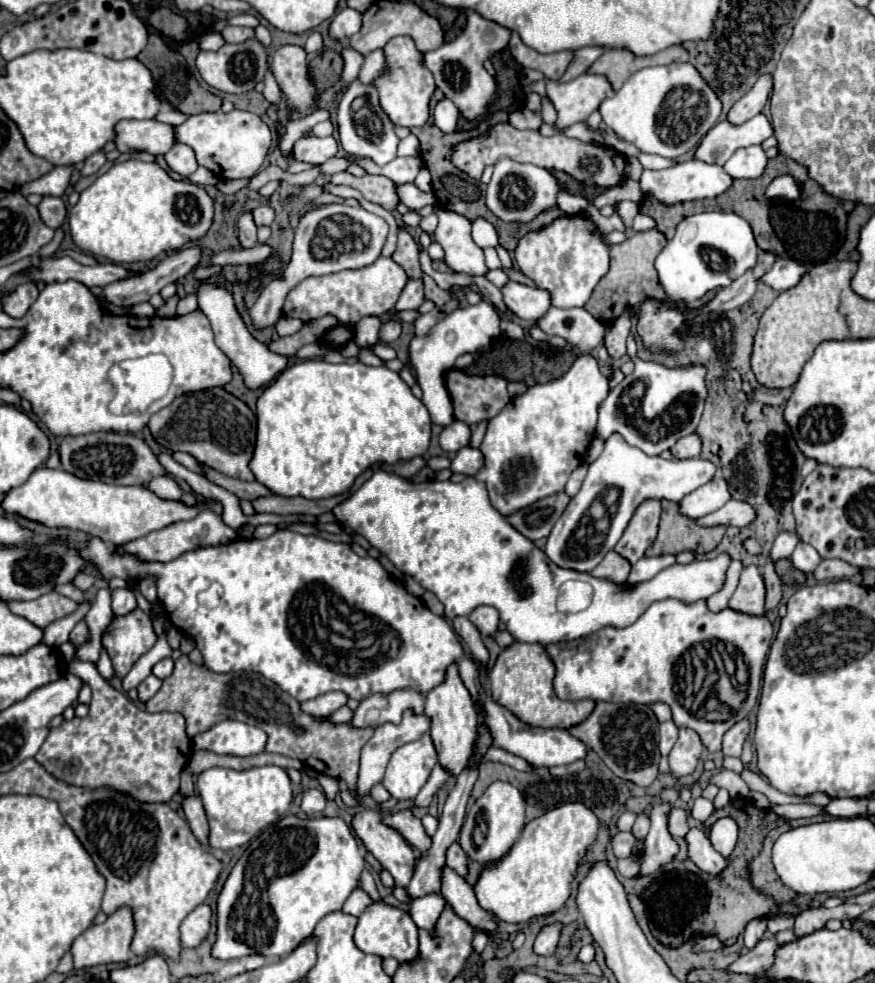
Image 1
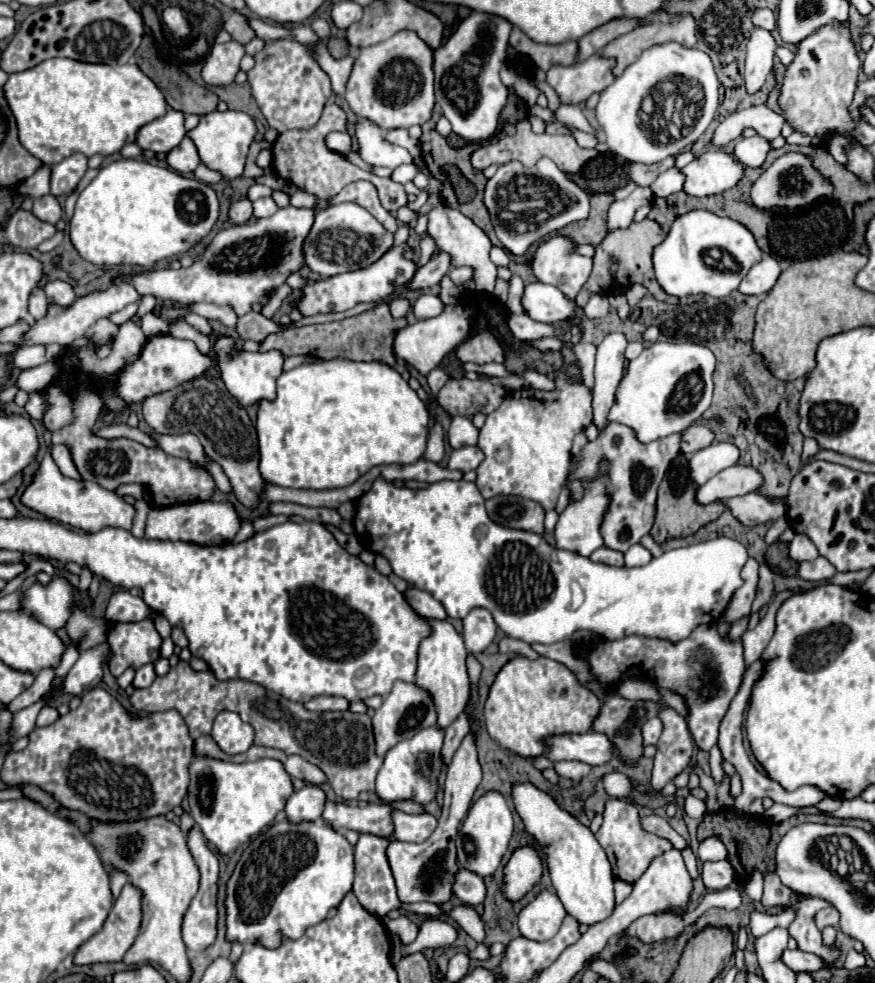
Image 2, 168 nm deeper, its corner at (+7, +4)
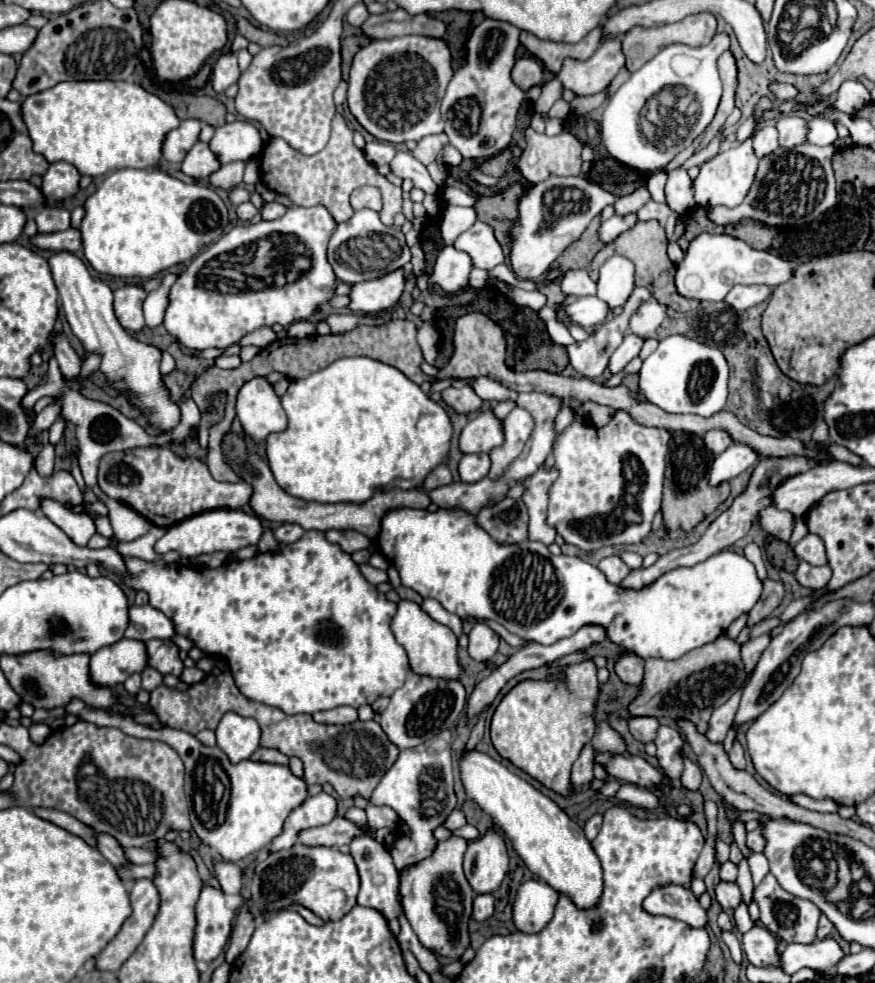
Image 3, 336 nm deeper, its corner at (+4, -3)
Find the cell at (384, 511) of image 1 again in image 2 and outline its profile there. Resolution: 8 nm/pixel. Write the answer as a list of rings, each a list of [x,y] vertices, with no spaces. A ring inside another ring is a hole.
[[[376,478],[372,488],[362,494],[358,500],[356,500],[356,514],[354,514],[354,532],[360,540],[360,544],[374,552],[374,554],[380,554],[384,556],[394,574],[404,578],[408,584],[420,588],[420,590],[426,590],[428,594],[432,594],[448,612],[450,618],[464,618],[472,608],[476,606],[482,606],[486,610],[492,612],[496,624],[500,630],[504,630],[510,638],[518,638],[518,640],[524,640],[528,644],[534,644],[534,642],[540,642],[540,644],[554,644],[554,642],[560,642],[560,640],[566,640],[570,638],[574,632],[578,630],[590,630],[598,636],[604,636],[608,640],[616,640],[616,638],[622,638],[622,636],[628,636],[628,634],[640,634],[640,636],[652,636],[652,638],[666,638],[670,642],[678,642],[682,638],[686,638],[698,624],[702,622],[716,622],[728,600],[732,598],[734,590],[742,586],[742,578],[740,578],[740,570],[742,566],[746,564],[748,560],[748,554],[746,554],[746,548],[732,540],[732,538],[716,538],[716,540],[706,540],[706,542],[700,542],[700,544],[692,544],[692,546],[686,546],[686,548],[676,548],[676,550],[670,550],[670,552],[664,552],[662,556],[654,558],[650,564],[646,566],[640,566],[640,568],[616,568],[616,566],[606,566],[606,564],[596,564],[592,562],[590,558],[584,558],[584,556],[578,556],[578,554],[572,554],[572,552],[566,552],[566,550],[558,550],[554,546],[550,546],[548,542],[544,542],[544,538],[540,534],[534,534],[534,532],[526,532],[526,530],[514,530],[514,528],[504,528],[500,524],[496,524],[494,520],[488,518],[486,514],[486,508],[484,508],[484,498],[478,490],[478,486],[474,482],[466,482],[466,480],[442,480],[442,482],[436,482],[436,484],[430,484],[426,488],[418,488],[418,490],[412,490],[412,488],[406,488],[406,486],[394,486],[392,482],[384,480],[384,478]],[[572,580],[578,580],[586,592],[586,598],[584,598],[584,604],[570,612],[568,610],[568,604],[570,604],[570,582]]]

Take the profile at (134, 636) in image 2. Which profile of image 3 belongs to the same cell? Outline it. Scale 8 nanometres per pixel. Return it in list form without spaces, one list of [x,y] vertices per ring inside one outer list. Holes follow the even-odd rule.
[[[151,639],[147,641],[149,649],[149,667],[157,669],[161,675],[181,675],[183,661],[179,659],[179,647],[173,641],[163,639]]]

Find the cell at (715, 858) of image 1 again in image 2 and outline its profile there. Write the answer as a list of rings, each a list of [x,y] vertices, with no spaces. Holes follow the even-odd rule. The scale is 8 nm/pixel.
[[[718,860],[718,862],[704,862],[702,872],[700,872],[704,886],[708,890],[724,890],[728,888],[736,878],[734,870],[728,860]]]

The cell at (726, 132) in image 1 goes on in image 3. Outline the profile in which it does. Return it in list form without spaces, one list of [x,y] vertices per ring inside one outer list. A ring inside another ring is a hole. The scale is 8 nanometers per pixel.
[[[785,115],[777,121],[779,131],[779,145],[781,147],[795,147],[801,143],[807,143],[807,121],[799,115]]]

